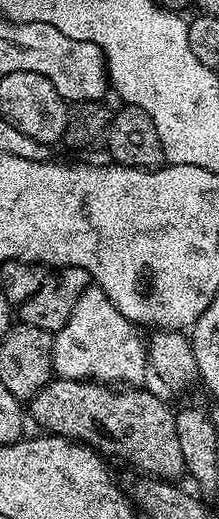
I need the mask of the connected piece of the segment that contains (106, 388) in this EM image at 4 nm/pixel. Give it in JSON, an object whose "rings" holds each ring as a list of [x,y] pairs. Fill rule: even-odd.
{"rings":[[[52,378],[43,389],[29,401],[29,416],[40,424],[44,433],[53,436],[64,436],[67,440],[78,440],[87,445],[89,448],[94,448],[100,454],[106,454],[108,457],[120,456],[123,460],[128,460],[135,468],[140,468],[140,473],[146,474],[148,477],[156,480],[166,480],[168,482],[178,481],[178,476],[181,477],[185,472],[185,458],[181,454],[181,445],[177,439],[177,422],[175,421],[176,409],[170,408],[165,401],[159,396],[154,396],[151,392],[146,392],[143,386],[112,386],[107,382],[96,382],[93,380],[61,380]]]}

